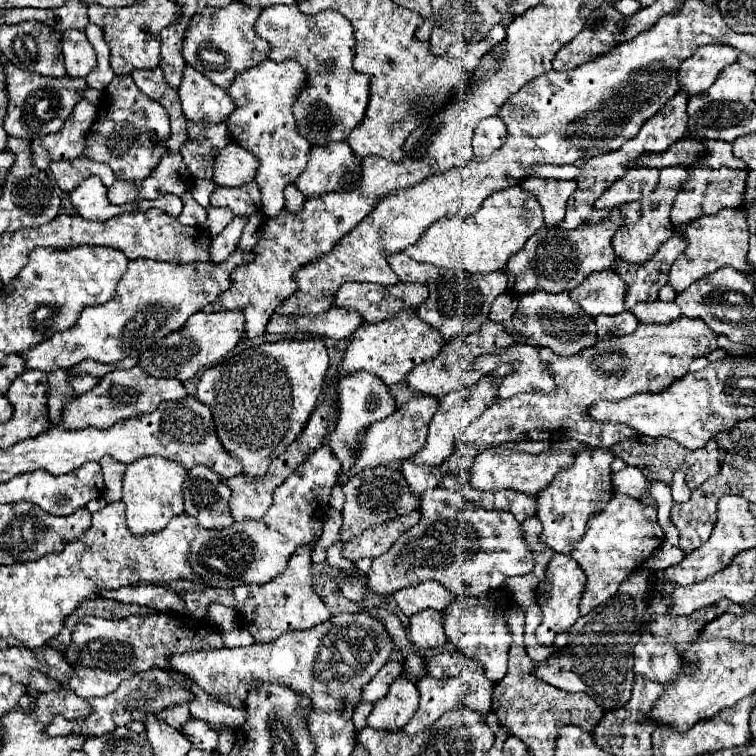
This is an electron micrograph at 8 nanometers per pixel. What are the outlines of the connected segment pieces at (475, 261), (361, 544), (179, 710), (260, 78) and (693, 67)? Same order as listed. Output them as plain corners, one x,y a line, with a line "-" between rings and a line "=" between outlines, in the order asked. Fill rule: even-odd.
514,184
510,188
498,190
496,194
488,196
482,202
480,210
472,216
440,218
422,234
422,238
414,246
408,246
404,252
408,252
408,256
416,262
434,264
438,268
488,274
502,270
508,258
518,250
522,250
526,240
542,226
544,226
544,216
536,196
524,190
520,184
=
414,510
408,516
396,516
388,522
370,526
362,534
358,534
358,536
350,538
348,542
344,542
342,556
352,560
352,562
356,562
358,558
378,558
378,556
382,556
384,552
390,550
392,542
402,532
416,526
418,520
420,520
420,512
=
184,702
184,704
177,704
176,706
168,708
168,710
164,710
164,712
158,714
156,718
164,720
170,726
178,728
178,730
182,730
182,726
184,726
192,716
190,716
188,704
=
260,62
254,68
248,68
236,74
234,82
228,88
228,96
234,102
234,112
228,116
228,134
230,140
246,148
258,158
256,182
260,186
262,210
266,216
274,218
284,208
284,188
292,184
306,168
306,156
310,150
308,140
296,132
296,122
292,116
292,104
296,92
304,88
306,74
298,62
=
724,44
700,46
700,50
680,66
678,90
688,96
702,94
714,84
724,66
736,62
738,54
740,52
736,52
736,48

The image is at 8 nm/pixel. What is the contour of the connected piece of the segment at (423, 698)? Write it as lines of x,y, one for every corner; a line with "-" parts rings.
424,676
422,682
416,684
416,688
420,692
420,708
402,730
406,736
414,736
426,730
444,712
458,708
464,698
464,688
462,688
460,678
440,678
438,680
432,676

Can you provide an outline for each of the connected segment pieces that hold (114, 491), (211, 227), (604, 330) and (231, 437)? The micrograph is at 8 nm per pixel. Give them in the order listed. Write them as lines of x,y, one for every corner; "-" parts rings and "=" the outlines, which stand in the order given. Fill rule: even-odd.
104,456
100,460
100,466
102,466
102,474
104,474
104,484
106,484
106,490
104,490
106,502
120,500
122,498
122,474
124,474
126,466
110,456
=
208,208
208,220
206,220
206,230
210,232
210,236
220,234
220,230
224,230
224,226
234,218
232,210
228,208
=
626,310
614,316
596,316
596,328
602,338
630,334
632,330
636,330
636,326
638,326
638,320
634,318
632,312
626,312
=
320,338
270,342
242,350
240,354
224,358
216,366
208,368
200,376
196,396
210,406
218,438
220,442
224,442
224,446
228,446
230,454
236,454
236,458
240,458
244,466
242,472
248,476
260,476
266,472
268,462
280,456
290,446
290,442
296,440
296,436
308,422
308,416
312,414
316,400
322,392
326,370
328,370
328,350

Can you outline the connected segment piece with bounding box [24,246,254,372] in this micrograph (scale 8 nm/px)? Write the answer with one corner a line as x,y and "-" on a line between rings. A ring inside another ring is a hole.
236,250
226,262
196,262
196,264
170,264
158,260
130,260
128,270
118,282
114,298
100,306
86,306
78,322
60,334
52,334
36,350
28,350
28,368
42,372
72,368
78,362
92,358
96,362
118,362
128,356
138,358
146,348
156,344
166,334
178,330
190,314
214,302
230,286
230,274
236,266
252,262
254,250

